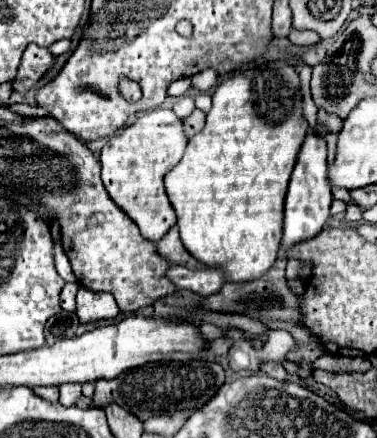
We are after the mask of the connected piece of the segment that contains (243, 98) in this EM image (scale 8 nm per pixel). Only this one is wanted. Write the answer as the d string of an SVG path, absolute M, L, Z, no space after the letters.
M284 60L266 62L226 76L212 94L212 110L206 114L206 126L190 138L180 164L164 178L166 194L178 214L184 246L200 262L222 268L226 280L238 282L260 278L278 258L286 188L300 146L308 134L302 98L300 76L296 68Z

